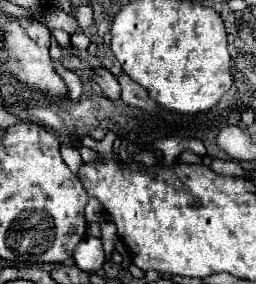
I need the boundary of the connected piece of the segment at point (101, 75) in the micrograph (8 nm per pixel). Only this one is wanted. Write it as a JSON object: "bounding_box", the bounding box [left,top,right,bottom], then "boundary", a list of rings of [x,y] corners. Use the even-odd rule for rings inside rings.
{"bounding_box":[91,68,121,102],"boundary":[[[93,68],[91,74],[93,74],[95,82],[101,86],[103,94],[105,94],[109,100],[117,102],[117,100],[121,98],[121,86],[119,86],[117,78],[115,78],[107,68]]]}

